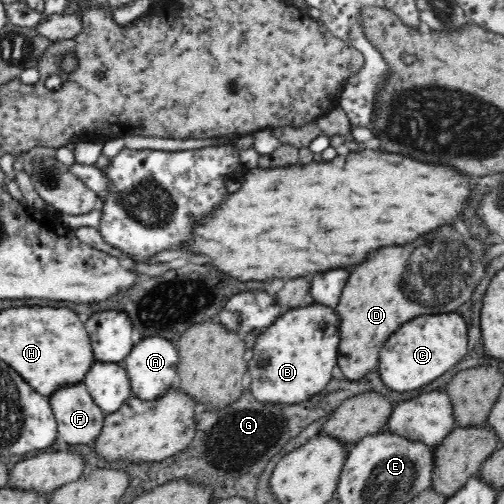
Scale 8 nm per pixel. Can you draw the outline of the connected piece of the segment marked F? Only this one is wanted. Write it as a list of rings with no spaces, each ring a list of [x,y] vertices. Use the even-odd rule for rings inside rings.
[[[83,382],[66,384],[50,394],[57,433],[68,444],[90,444],[102,430],[106,414],[94,402]]]

